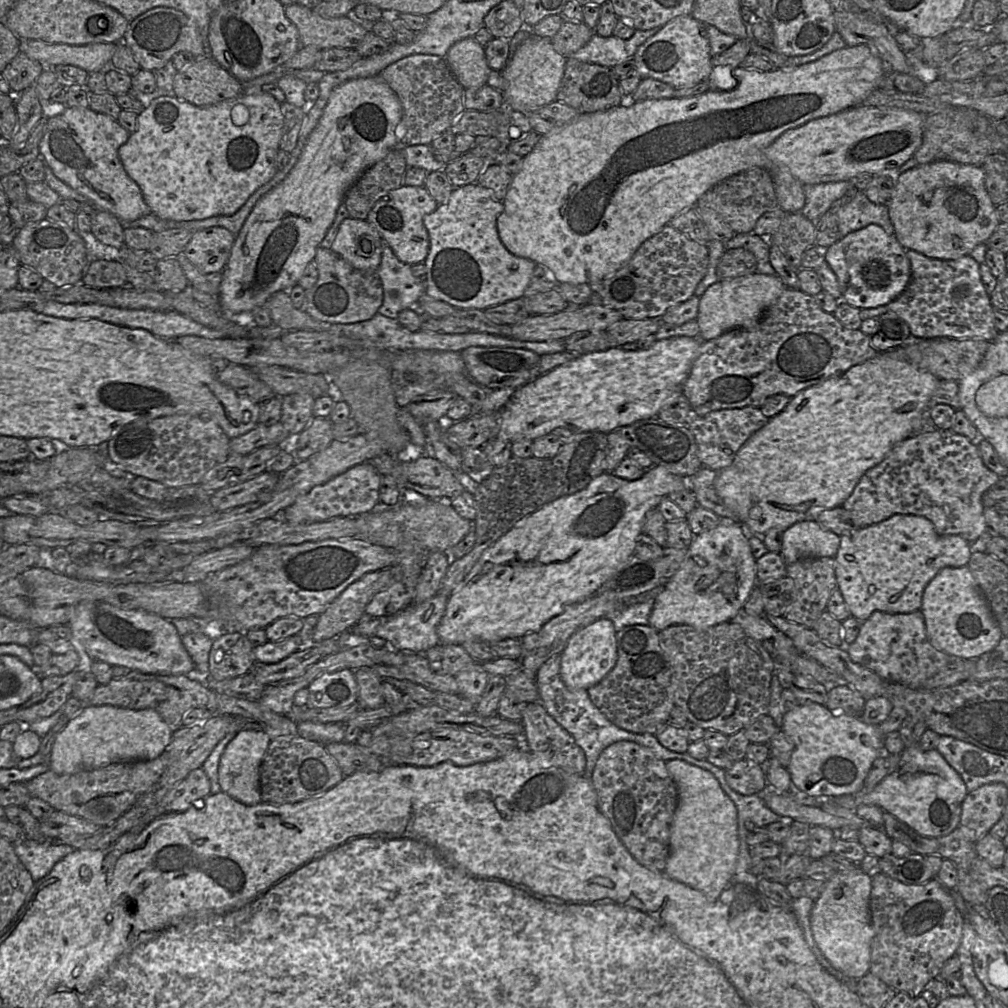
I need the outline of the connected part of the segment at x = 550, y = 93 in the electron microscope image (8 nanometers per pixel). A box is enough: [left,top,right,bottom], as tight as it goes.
[500,34,568,115]

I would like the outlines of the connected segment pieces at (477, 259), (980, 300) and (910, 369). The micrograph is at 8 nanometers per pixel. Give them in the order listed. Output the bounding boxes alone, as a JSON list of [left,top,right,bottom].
[[423,182,537,311],[887,250,998,341],[715,347,940,536]]

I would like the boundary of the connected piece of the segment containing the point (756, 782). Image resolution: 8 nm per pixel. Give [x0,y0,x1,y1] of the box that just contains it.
[725,759,768,795]

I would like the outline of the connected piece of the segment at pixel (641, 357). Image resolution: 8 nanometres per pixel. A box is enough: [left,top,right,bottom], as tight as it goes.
[497,336,701,443]

